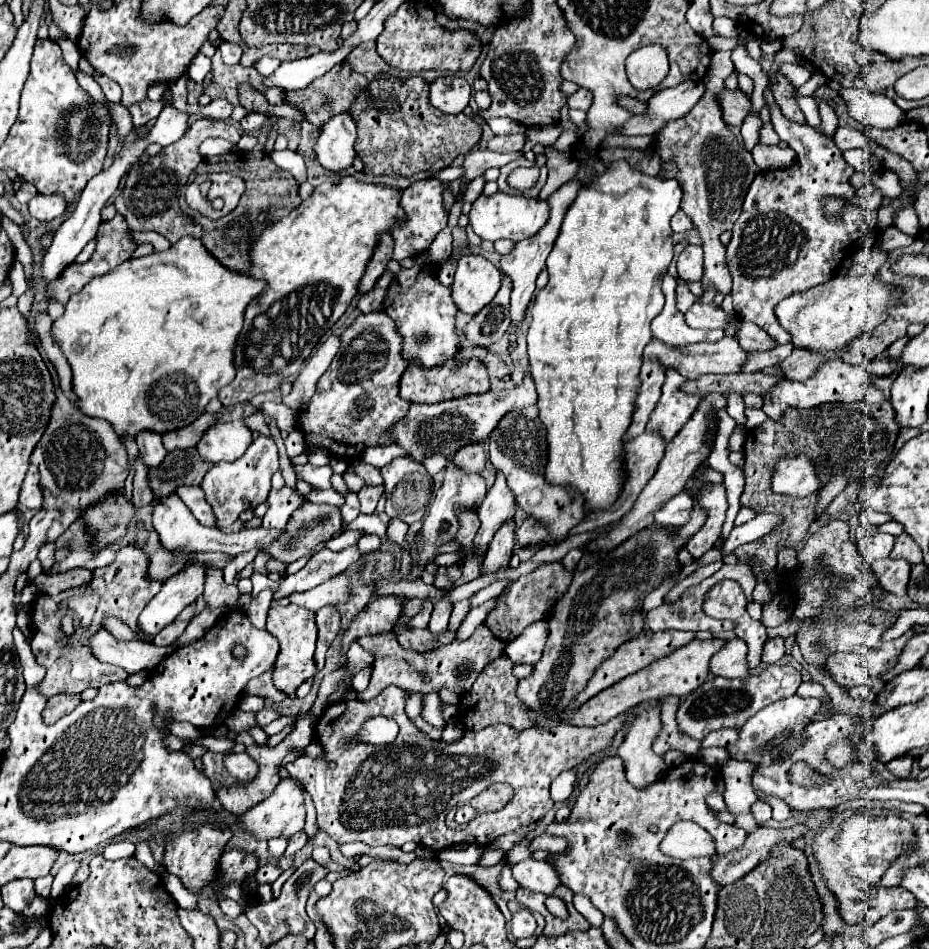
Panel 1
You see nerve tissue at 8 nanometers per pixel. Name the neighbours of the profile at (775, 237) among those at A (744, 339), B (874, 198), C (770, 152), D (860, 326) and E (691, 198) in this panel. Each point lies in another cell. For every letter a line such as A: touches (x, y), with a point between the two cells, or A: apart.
A: touches (762, 329)
B: touches (860, 205)
C: touches (784, 167)
D: touches (791, 294)
E: touches (744, 199)

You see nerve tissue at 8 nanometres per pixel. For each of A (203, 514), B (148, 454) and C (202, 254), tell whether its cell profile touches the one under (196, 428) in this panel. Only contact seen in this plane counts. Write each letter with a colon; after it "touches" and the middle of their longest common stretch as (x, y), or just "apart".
A: apart
B: touches (163, 444)
C: touches (184, 426)

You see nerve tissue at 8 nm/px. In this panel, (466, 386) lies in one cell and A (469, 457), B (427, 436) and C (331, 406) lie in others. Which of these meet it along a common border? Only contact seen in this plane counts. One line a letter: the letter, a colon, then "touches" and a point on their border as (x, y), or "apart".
A: apart
B: touches (449, 399)
C: touches (398, 385)

